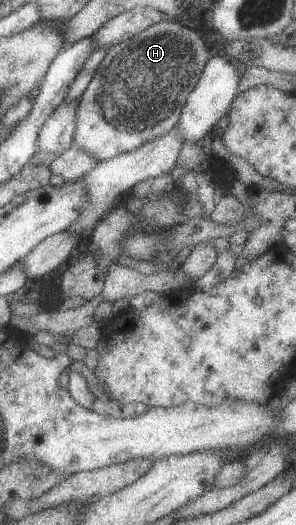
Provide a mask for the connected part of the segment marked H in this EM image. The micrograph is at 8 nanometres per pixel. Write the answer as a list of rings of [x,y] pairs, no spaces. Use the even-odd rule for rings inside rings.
[[[169,19],[168,22],[164,20],[154,24],[142,34],[136,35],[136,38],[126,40],[124,44],[110,47],[96,76],[81,96],[74,146],[98,156],[98,160],[106,161],[170,133],[180,122],[188,99],[203,79],[213,52],[203,31],[188,28],[180,22],[169,22]]]

